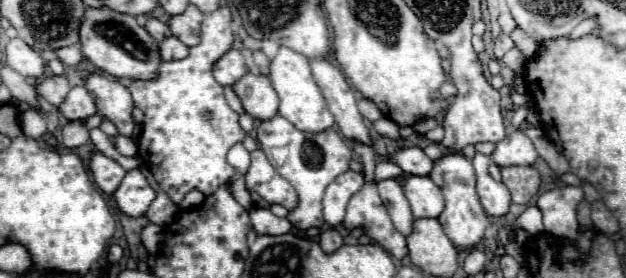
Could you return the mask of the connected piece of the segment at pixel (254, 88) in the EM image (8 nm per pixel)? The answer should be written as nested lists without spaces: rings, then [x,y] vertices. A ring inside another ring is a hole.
[[[246,73],[236,81],[234,91],[240,95],[248,115],[260,121],[268,121],[278,113],[278,95],[266,75]]]

